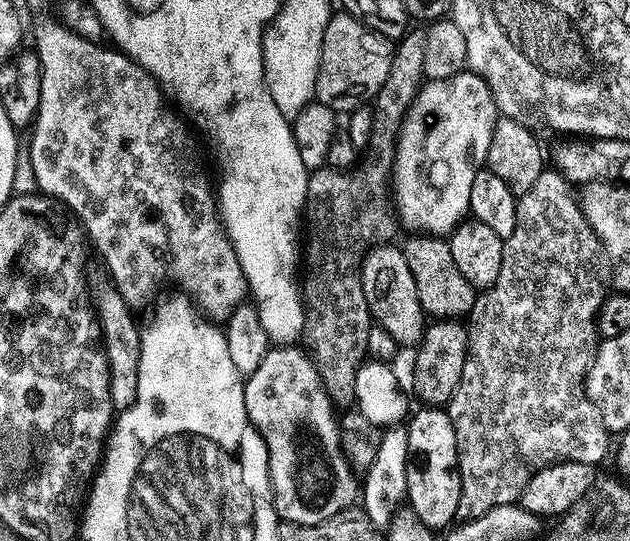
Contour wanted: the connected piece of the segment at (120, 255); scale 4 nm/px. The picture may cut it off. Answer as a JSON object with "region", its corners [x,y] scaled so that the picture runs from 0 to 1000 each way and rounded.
{"region":[[[87,33],[87,37],[67,37],[54,52],[54,85],[51,85],[51,89],[52,94],[59,98],[62,107],[63,129],[67,131],[67,150],[63,152],[62,200],[59,214],[52,220],[51,227],[51,242],[54,240],[54,246],[51,246],[48,251],[48,275],[44,275],[44,287],[48,292],[48,307],[54,316],[54,338],[57,342],[59,353],[62,357],[71,359],[75,364],[79,364],[84,372],[89,372],[90,375],[102,373],[106,384],[121,401],[125,403],[135,425],[140,429],[148,451],[152,455],[163,484],[168,488],[175,503],[175,510],[178,514],[176,523],[179,525],[179,530],[186,532],[189,543],[194,545],[202,558],[213,558],[213,553],[216,553],[217,547],[229,545],[230,540],[235,538],[237,532],[249,521],[251,510],[259,506],[260,497],[270,494],[270,499],[276,506],[281,521],[289,525],[290,532],[287,534],[294,540],[294,545],[300,547],[302,553],[314,564],[316,571],[319,571],[319,575],[325,579],[325,582],[333,586],[335,593],[357,595],[363,591],[367,579],[371,577],[371,571],[376,569],[378,564],[389,553],[394,534],[390,530],[390,518],[384,512],[384,494],[381,492],[381,484],[378,482],[378,471],[375,470],[375,462],[371,460],[371,457],[368,455],[368,447],[362,440],[359,423],[352,418],[352,403],[346,388],[343,355],[341,349],[337,346],[337,333],[333,340],[332,329],[327,327],[324,299],[321,296],[321,281],[311,259],[313,250],[300,237],[300,231],[297,227],[292,227],[290,216],[284,213],[284,209],[278,205],[275,198],[270,198],[271,201],[263,200],[263,192],[267,194],[265,179],[260,176],[257,165],[252,163],[251,150],[246,148],[244,142],[237,140],[237,137],[232,135],[232,131],[229,131],[224,122],[214,118],[213,113],[208,111],[198,96],[192,92],[183,92],[183,96],[179,96],[178,91],[165,87],[167,85],[163,85],[160,79],[149,79],[124,67],[122,61],[119,61],[114,54],[105,50],[103,44],[100,44],[98,37],[92,33]]]}

